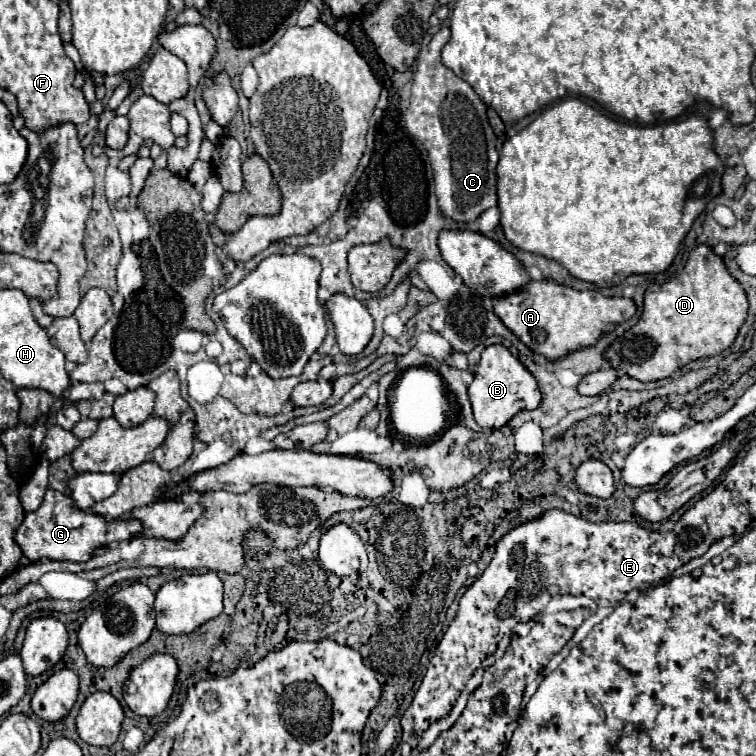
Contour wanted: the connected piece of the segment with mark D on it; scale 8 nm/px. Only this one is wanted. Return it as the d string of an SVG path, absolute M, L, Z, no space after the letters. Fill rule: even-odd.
M700 244L690 252L684 270L666 284L652 284L644 294L644 312L630 330L616 338L604 352L614 370L640 382L668 378L680 366L726 350L748 314L742 286L726 272L720 256Z

